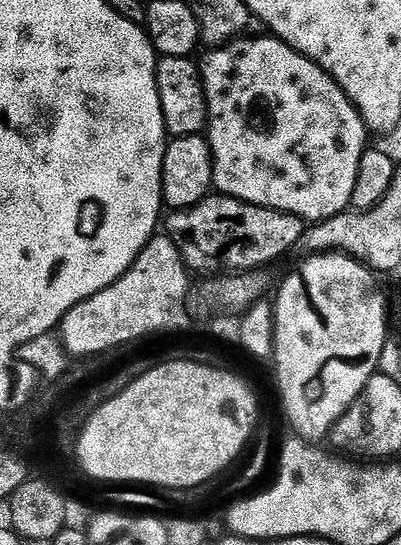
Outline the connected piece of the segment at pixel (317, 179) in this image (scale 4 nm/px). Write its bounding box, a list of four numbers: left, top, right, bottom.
[199,33,370,221]

